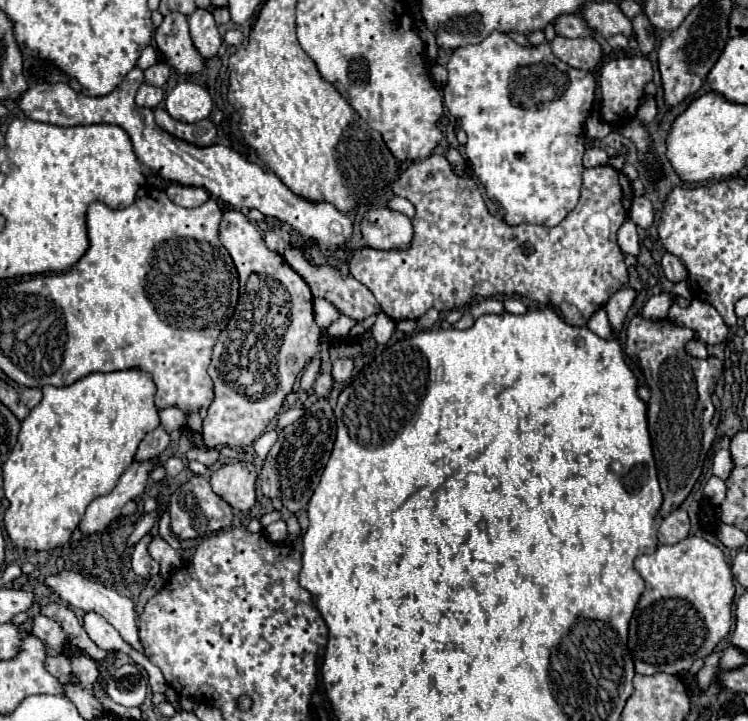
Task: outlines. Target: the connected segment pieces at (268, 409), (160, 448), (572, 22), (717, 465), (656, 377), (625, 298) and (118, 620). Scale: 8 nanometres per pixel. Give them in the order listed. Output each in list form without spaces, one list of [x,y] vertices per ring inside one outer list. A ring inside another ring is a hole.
[[[224,210],[218,236],[222,246],[230,252],[240,274],[240,298],[232,320],[214,346],[212,364],[208,368],[208,374],[214,380],[214,402],[210,404],[208,416],[204,418],[202,436],[208,448],[246,448],[258,436],[262,436],[268,424],[278,416],[284,396],[292,392],[296,380],[300,378],[300,372],[318,352],[322,330],[316,326],[314,320],[312,292],[308,284],[286,264],[284,256],[266,248],[260,230],[240,210]]]
[[[158,426],[154,432],[148,432],[142,438],[142,442],[134,454],[134,460],[138,460],[138,462],[154,460],[168,448],[168,444],[170,444],[170,434]]]
[[[574,14],[560,16],[554,26],[556,26],[556,32],[560,36],[566,36],[566,38],[582,38],[582,36],[592,36],[594,34],[594,30],[588,28],[588,24]]]
[[[718,450],[716,456],[714,456],[714,464],[712,464],[712,470],[714,470],[714,476],[726,480],[732,472],[732,458],[730,458],[730,452],[728,450]]]
[[[634,316],[626,328],[626,354],[644,372],[652,394],[648,400],[648,430],[664,494],[664,502],[658,510],[660,518],[666,518],[686,500],[716,438],[716,428],[710,424],[714,414],[710,398],[722,372],[722,362],[714,356],[704,360],[688,356],[684,352],[684,344],[690,338],[690,328],[680,328],[670,320],[650,322],[642,316]]]
[[[620,288],[616,294],[610,296],[610,300],[604,305],[608,318],[612,318],[614,330],[620,330],[620,324],[624,324],[624,318],[636,298],[634,288]]]
[[[62,572],[62,574],[54,574],[54,576],[48,576],[46,580],[46,586],[58,594],[66,604],[74,606],[74,608],[82,608],[84,612],[98,612],[102,614],[116,630],[118,634],[124,638],[124,642],[128,642],[134,650],[138,652],[144,652],[142,648],[142,642],[140,642],[140,636],[138,636],[138,626],[136,626],[136,612],[134,612],[134,604],[130,598],[126,596],[120,596],[118,592],[90,580],[90,578],[84,578],[82,574],[76,574],[76,572]]]

